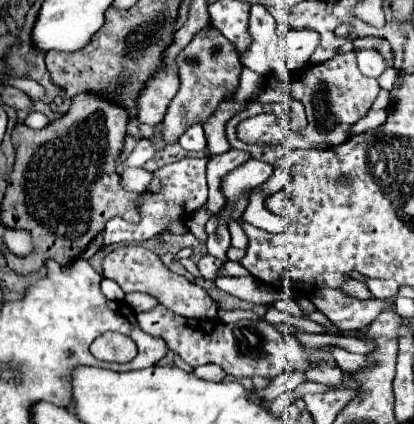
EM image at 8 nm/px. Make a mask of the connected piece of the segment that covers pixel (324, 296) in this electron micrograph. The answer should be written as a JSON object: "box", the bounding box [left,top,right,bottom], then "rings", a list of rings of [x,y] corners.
{"box":[311,288,389,330],"rings":[[[331,288],[315,290],[311,300],[339,330],[361,330],[389,308],[389,300],[357,300]]]}

